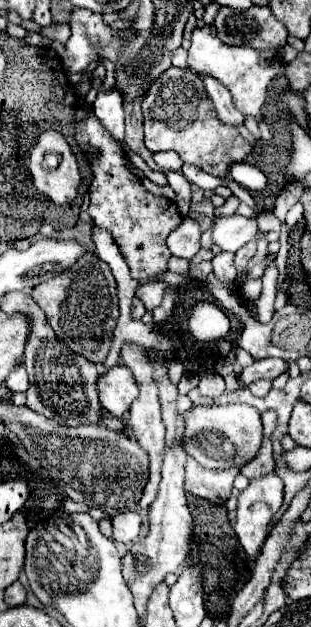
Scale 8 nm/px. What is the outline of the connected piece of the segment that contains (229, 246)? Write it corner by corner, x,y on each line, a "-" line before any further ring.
229,216
229,218
215,218
211,240
221,250
237,252
243,244
247,244
257,232
257,222
245,216

